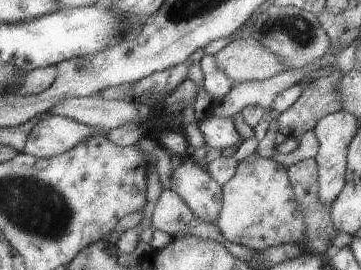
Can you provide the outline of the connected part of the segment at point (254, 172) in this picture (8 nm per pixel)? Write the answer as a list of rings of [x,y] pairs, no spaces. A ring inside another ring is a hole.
[[[253,152],[237,162],[232,177],[221,185],[221,192],[221,208],[215,224],[226,241],[244,245],[252,252],[285,243],[302,245],[305,238],[303,217],[284,165]]]

